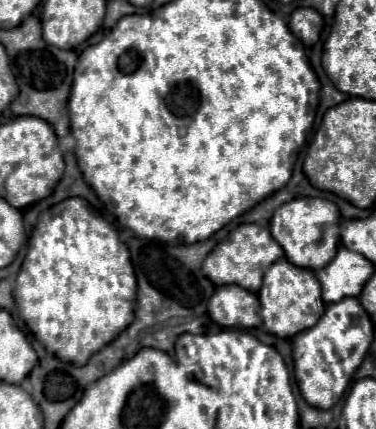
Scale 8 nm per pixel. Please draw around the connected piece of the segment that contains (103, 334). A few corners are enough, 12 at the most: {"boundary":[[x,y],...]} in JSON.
{"boundary":[[84,198],[38,216],[26,326],[82,366],[134,320],[136,276]]}

